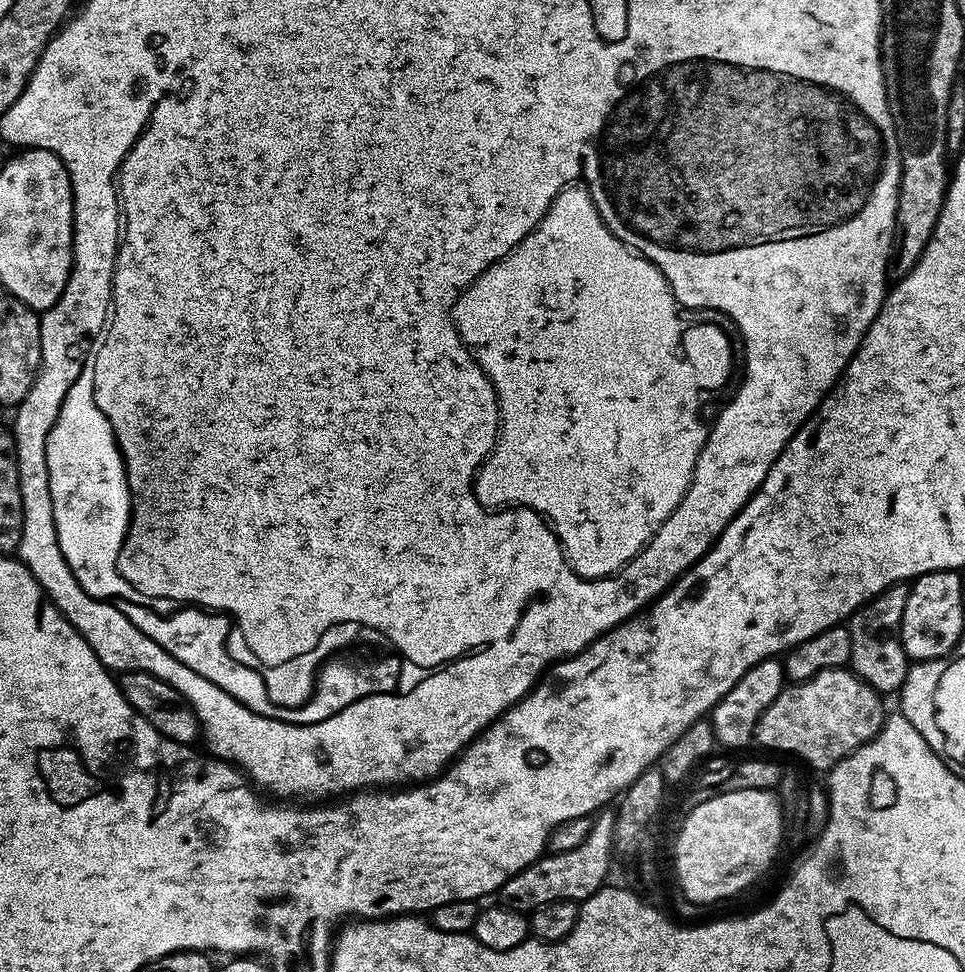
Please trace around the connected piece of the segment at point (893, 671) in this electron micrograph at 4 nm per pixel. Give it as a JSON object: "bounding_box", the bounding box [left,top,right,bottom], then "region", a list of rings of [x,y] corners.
{"bounding_box":[846,582,910,694],"region":[[[904,582],[891,584],[886,591],[879,596],[863,604],[857,612],[853,612],[847,621],[846,627],[850,634],[850,668],[860,679],[864,680],[875,692],[881,694],[899,693],[904,687],[904,679],[910,667],[908,655],[904,653],[902,638],[900,637],[900,623],[902,622],[902,610],[906,610],[906,598],[909,585]]]}

